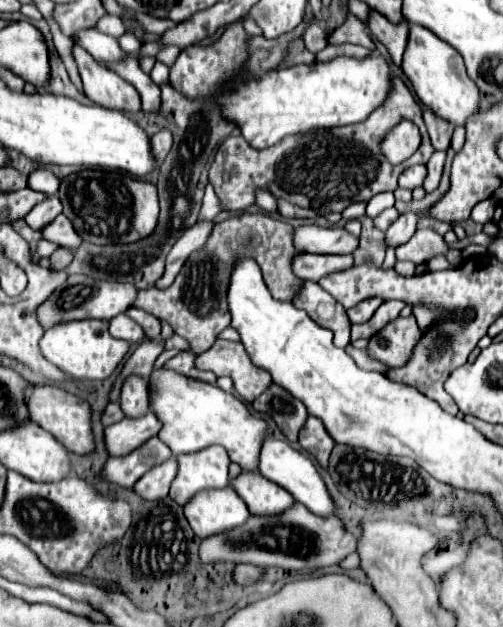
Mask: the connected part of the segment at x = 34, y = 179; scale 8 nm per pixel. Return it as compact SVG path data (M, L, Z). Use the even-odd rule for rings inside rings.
M36 169L28 177L28 187L32 187L34 191L44 191L48 195L54 195L58 185L60 185L60 179L48 169Z

